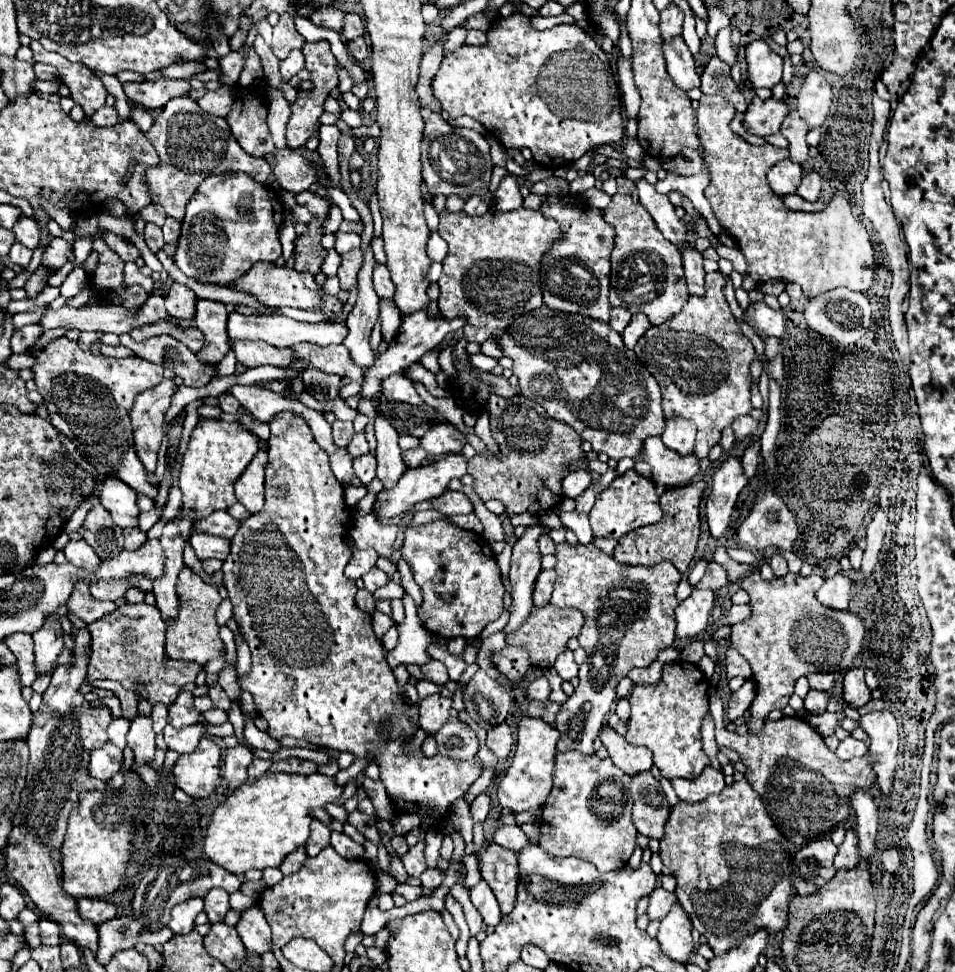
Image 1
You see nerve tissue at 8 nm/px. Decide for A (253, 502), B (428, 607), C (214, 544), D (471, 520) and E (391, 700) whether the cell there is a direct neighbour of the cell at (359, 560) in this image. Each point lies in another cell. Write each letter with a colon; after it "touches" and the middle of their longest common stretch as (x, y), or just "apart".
A: apart
B: apart
C: apart
D: apart
E: touches (347, 564)

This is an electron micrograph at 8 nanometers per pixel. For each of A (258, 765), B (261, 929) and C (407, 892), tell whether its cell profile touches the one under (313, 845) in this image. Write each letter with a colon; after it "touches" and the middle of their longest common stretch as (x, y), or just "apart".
A: apart
B: apart
C: apart

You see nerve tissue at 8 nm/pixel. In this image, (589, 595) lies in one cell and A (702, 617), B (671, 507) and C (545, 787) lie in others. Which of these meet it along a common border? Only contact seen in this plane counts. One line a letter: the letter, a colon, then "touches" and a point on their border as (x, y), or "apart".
A: touches (675, 620)
B: touches (648, 565)
C: touches (557, 739)

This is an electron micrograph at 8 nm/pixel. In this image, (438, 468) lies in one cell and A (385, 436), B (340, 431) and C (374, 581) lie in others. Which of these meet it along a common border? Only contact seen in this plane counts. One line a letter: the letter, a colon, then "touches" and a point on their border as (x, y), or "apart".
A: touches (397, 481)
B: apart
C: apart

